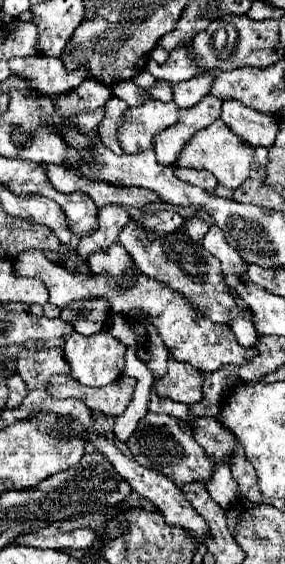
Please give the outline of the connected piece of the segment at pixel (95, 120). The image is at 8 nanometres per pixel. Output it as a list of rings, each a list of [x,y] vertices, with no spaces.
[[[99,107],[95,113],[79,113],[79,121],[75,121],[75,125],[79,125],[79,129],[91,131],[97,129],[101,119],[103,119],[103,107]]]

